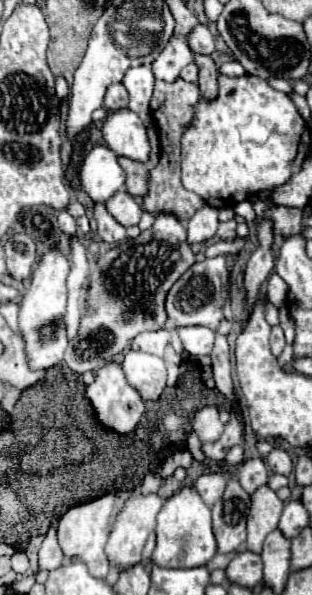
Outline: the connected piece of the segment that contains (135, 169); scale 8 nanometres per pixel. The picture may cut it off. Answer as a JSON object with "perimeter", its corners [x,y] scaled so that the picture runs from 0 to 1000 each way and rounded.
{"perimeter":[[[487,205],[487,212],[481,212],[481,218],[474,218],[474,229],[481,229],[481,235],[487,235],[487,262],[481,262],[481,269],[468,272],[468,276],[455,276],[455,272],[436,272],[436,269],[417,269],[417,266],[385,266],[385,279],[397,282],[397,289],[404,289],[404,319],[423,326],[423,329],[462,329],[468,323],[474,323],[474,299],[481,299],[481,286],[506,276],[506,269],[513,269],[513,239],[506,239],[506,215],[494,212],[494,205]]]}

